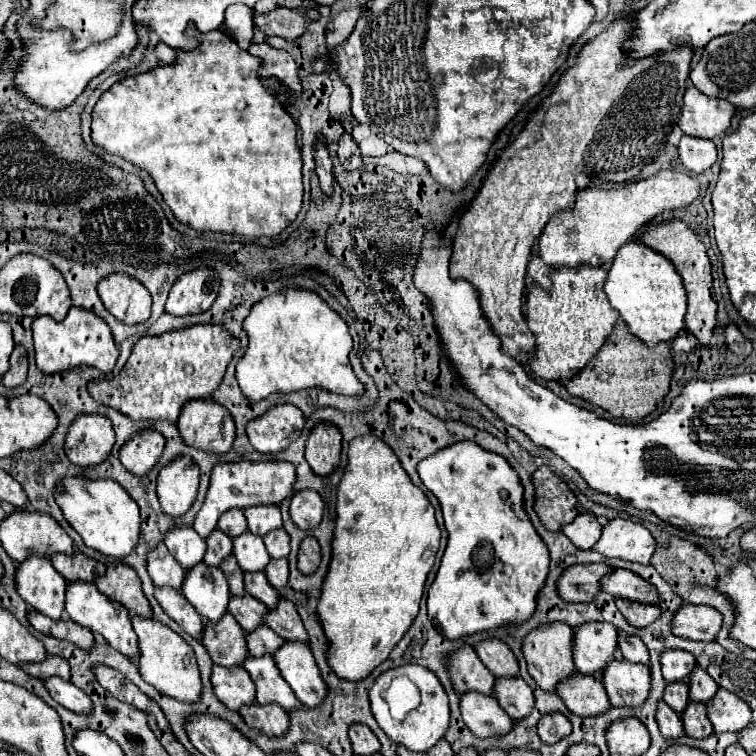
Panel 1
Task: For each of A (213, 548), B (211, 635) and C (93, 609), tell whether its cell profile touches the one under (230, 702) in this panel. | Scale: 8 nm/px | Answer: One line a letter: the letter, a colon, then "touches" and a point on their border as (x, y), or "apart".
A: apart
B: touches (225, 666)
C: apart

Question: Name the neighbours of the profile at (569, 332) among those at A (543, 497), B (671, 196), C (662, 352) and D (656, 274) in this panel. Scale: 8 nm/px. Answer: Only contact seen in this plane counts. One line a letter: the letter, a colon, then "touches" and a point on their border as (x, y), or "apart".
A: apart
B: touches (581, 263)
C: touches (594, 355)
D: touches (606, 293)

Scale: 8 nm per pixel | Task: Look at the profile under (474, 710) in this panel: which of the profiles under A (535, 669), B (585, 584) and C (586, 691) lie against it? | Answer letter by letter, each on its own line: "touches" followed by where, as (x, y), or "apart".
A: apart
B: apart
C: apart

